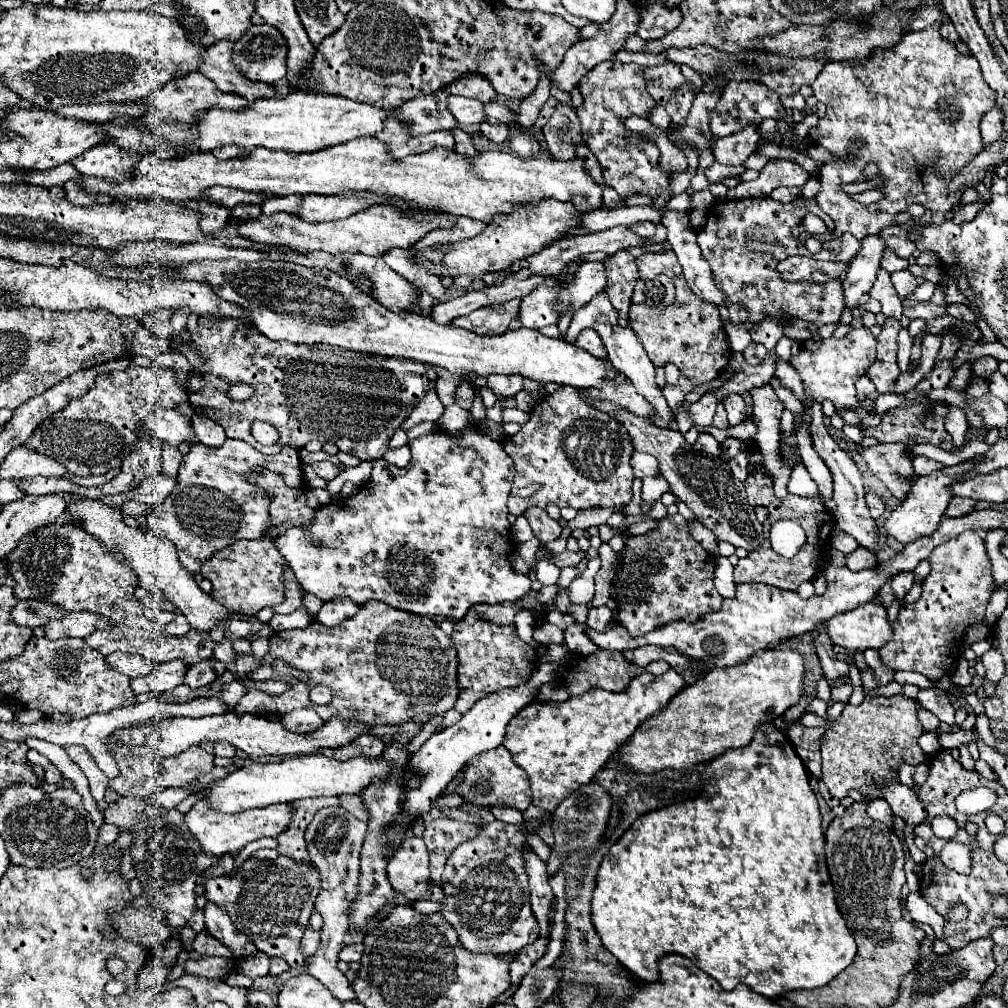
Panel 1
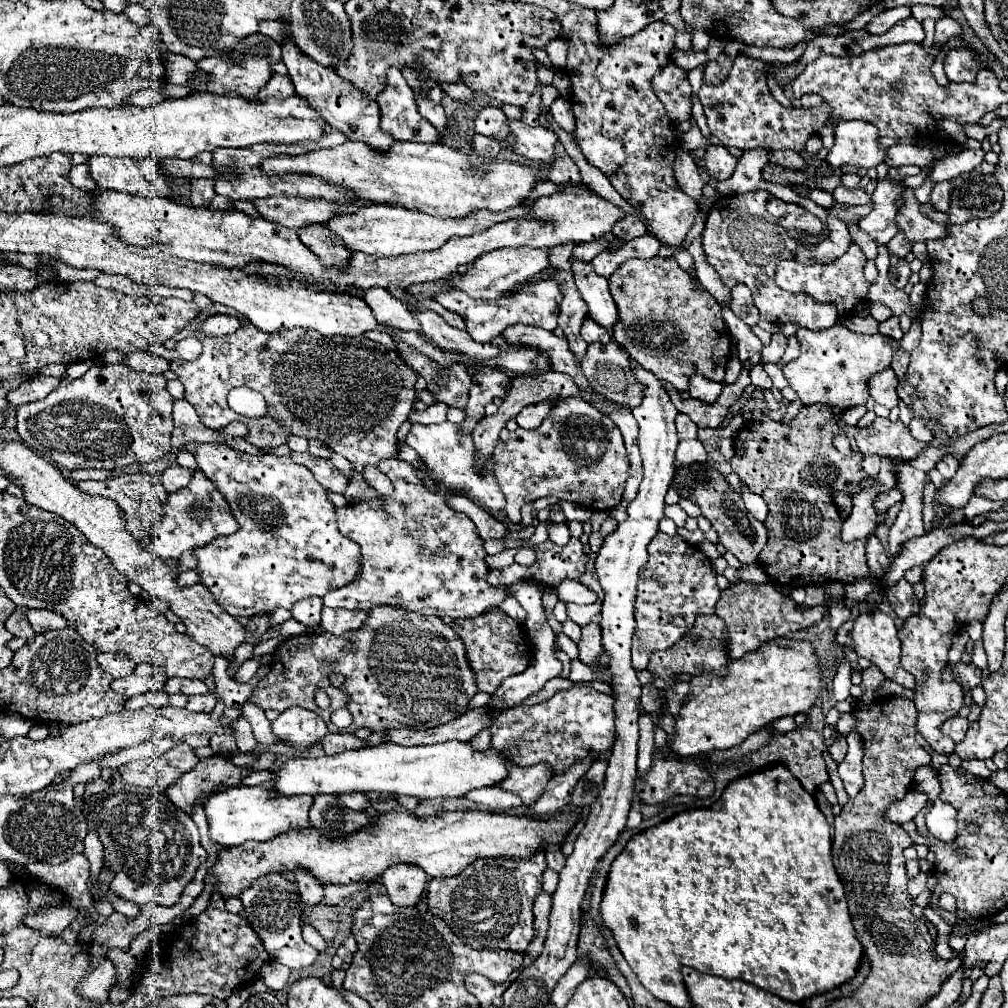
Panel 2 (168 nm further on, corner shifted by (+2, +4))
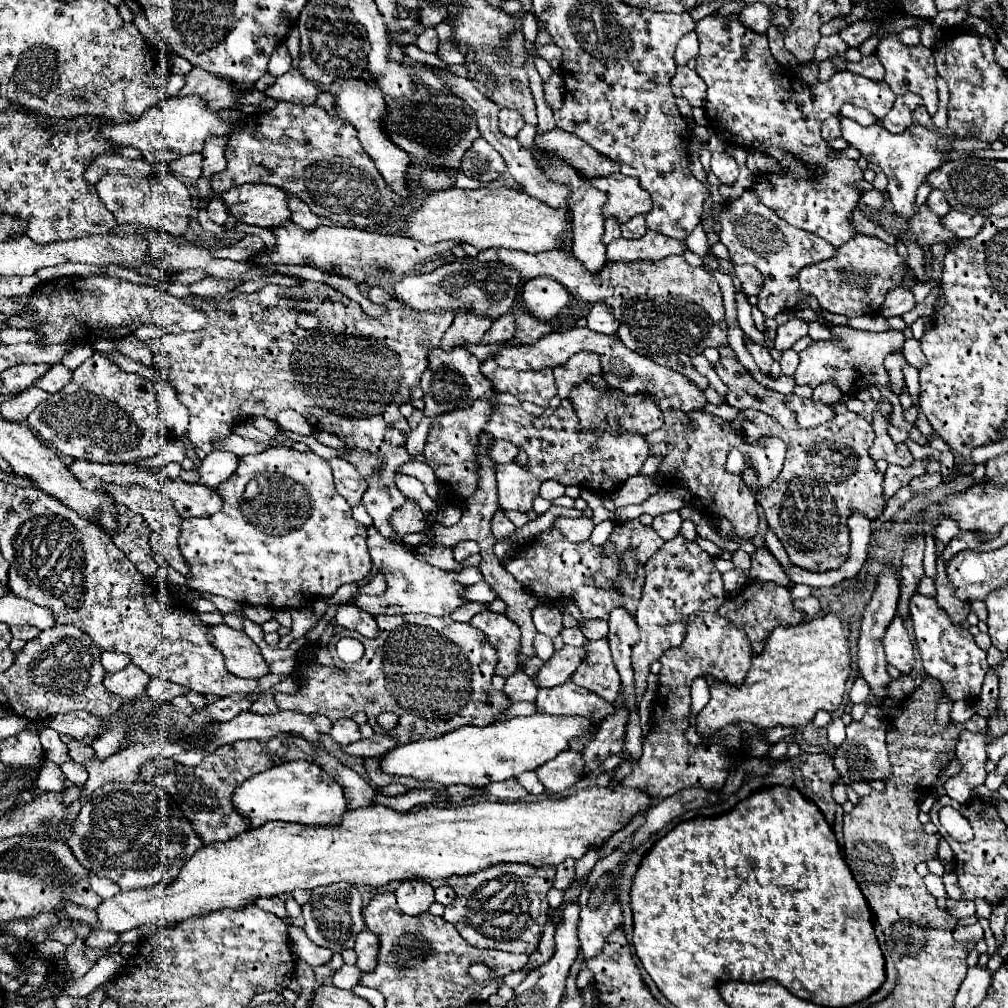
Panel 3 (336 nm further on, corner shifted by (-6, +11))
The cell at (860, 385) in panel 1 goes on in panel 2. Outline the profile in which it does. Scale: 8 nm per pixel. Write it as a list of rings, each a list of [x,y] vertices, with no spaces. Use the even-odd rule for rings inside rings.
[[[886,369],[878,375],[874,375],[870,379],[870,385],[868,385],[868,393],[870,397],[880,403],[880,405],[886,405],[888,409],[896,407],[898,405],[898,395],[896,395],[896,385],[898,385],[898,379],[894,375],[892,369]]]

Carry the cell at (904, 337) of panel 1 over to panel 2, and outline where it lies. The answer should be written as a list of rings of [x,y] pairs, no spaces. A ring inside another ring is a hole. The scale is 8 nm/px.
[[[898,349],[898,351],[894,353],[890,369],[896,373],[896,377],[898,377],[898,379],[902,379],[902,375],[906,375],[906,369],[908,369],[908,359],[910,359],[910,353],[906,353],[906,351],[902,351],[902,349]]]

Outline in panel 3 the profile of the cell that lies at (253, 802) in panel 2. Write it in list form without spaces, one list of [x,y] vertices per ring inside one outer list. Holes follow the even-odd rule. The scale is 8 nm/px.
[[[308,760],[282,762],[258,776],[244,780],[234,790],[232,804],[236,812],[242,818],[246,818],[250,828],[258,828],[268,820],[330,826],[338,824],[338,820],[342,820],[342,814],[346,810],[346,800],[342,796],[340,784],[332,776],[328,776],[320,766]]]

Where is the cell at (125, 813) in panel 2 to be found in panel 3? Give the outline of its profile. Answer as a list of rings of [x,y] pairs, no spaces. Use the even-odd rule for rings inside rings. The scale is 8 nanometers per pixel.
[[[110,782],[92,792],[90,798],[94,802],[88,800],[82,806],[74,820],[74,836],[66,844],[86,870],[114,880],[122,890],[170,884],[182,864],[204,846],[190,820],[156,784]]]

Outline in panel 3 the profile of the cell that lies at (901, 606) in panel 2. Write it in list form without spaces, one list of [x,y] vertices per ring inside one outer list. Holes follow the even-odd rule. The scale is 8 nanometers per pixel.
[[[916,594],[914,598],[910,598],[910,618],[914,624],[914,636],[918,642],[926,674],[944,684],[944,690],[952,698],[952,702],[956,700],[974,702],[980,696],[984,676],[990,668],[986,662],[986,650],[980,650],[974,644],[974,636],[968,630],[954,626],[946,616],[946,612],[938,608],[936,600],[930,596]]]

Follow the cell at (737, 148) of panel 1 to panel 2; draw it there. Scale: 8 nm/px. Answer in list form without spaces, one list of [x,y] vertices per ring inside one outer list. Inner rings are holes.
[[[710,145],[706,151],[706,157],[704,157],[704,167],[708,169],[708,175],[718,181],[728,179],[734,173],[736,163],[738,163],[738,159],[732,157],[726,147]]]

